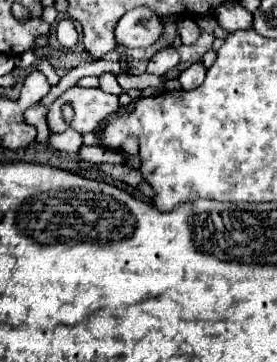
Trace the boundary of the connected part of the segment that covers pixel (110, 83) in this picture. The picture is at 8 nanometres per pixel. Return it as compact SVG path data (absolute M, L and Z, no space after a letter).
M102 75L100 77L100 89L104 89L106 93L112 93L112 95L122 95L122 87L116 83L116 77L112 75Z

